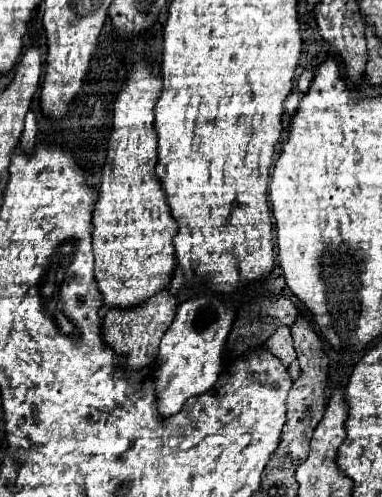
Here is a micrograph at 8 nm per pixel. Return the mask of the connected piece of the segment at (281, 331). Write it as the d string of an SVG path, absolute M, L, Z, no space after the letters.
M278 328L274 332L274 336L266 342L266 348L270 352L274 352L276 358L280 358L280 362L288 368L294 360L296 360L296 350L292 346L292 334L288 328Z

